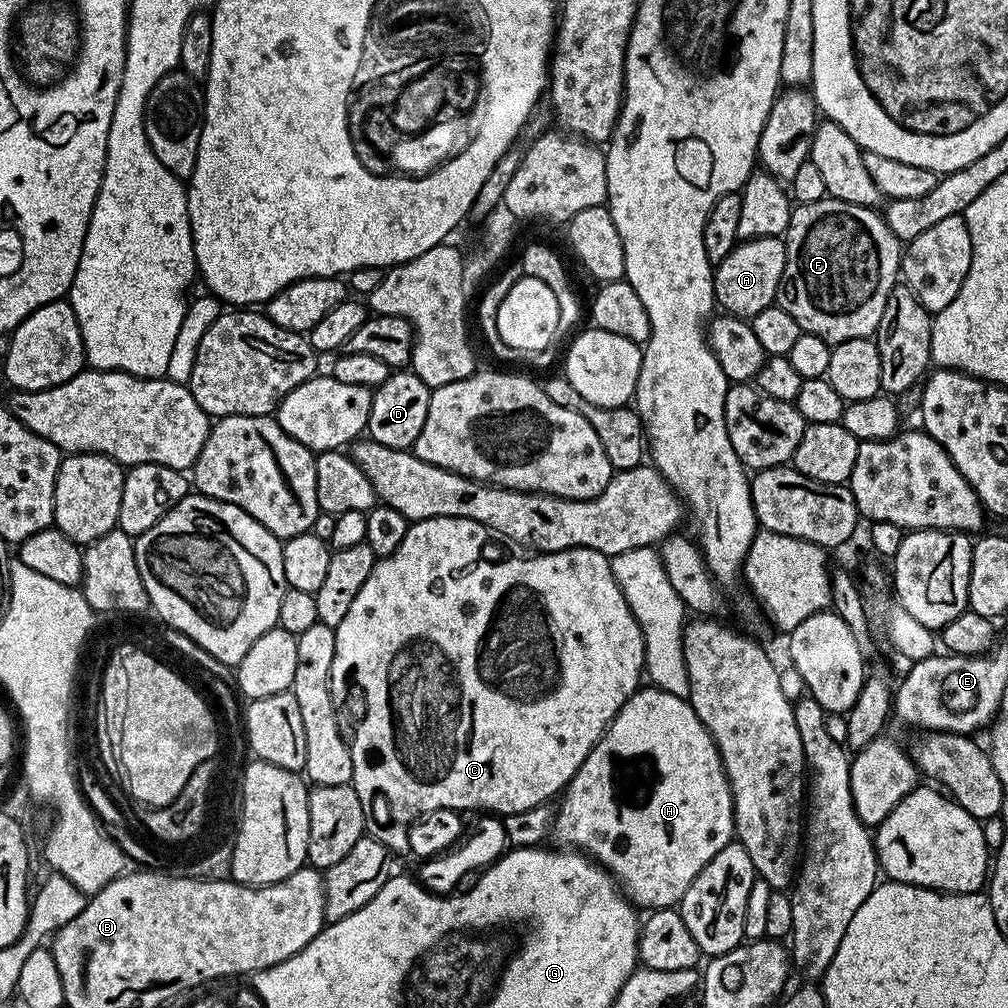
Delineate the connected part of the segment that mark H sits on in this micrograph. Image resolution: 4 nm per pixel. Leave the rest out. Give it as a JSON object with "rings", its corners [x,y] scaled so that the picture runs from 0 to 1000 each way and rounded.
{"rings":[[[650,681],[636,682],[617,700],[617,704],[603,718],[603,723],[597,728],[597,732],[585,744],[585,748],[577,756],[577,760],[569,768],[569,772],[560,783],[555,791],[556,802],[551,803],[547,832],[552,832],[553,838],[563,843],[574,843],[578,848],[591,854],[595,860],[607,866],[612,878],[617,882],[620,889],[627,894],[628,898],[636,902],[650,903],[652,901],[666,901],[674,898],[675,892],[681,887],[685,875],[716,843],[716,839],[727,836],[730,816],[728,815],[728,800],[726,799],[726,785],[720,764],[716,760],[714,745],[706,734],[705,728],[696,720],[692,708],[688,708],[687,699],[678,690],[670,690]]]}

